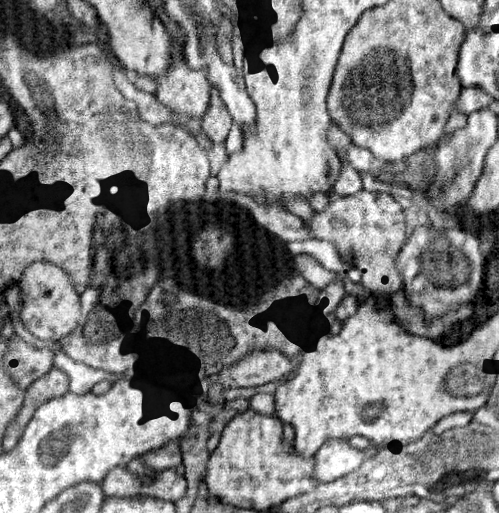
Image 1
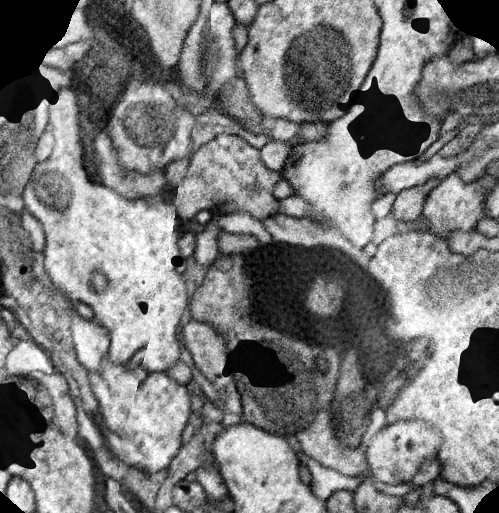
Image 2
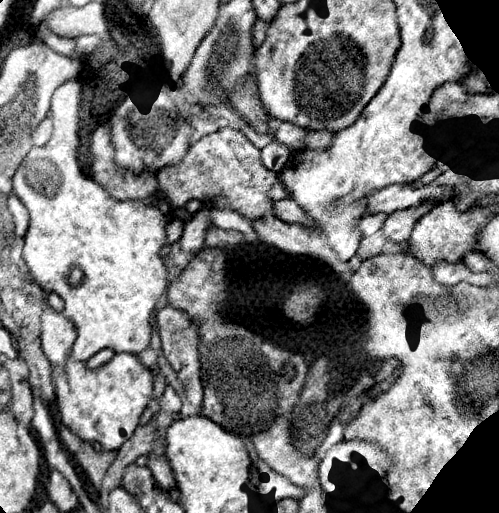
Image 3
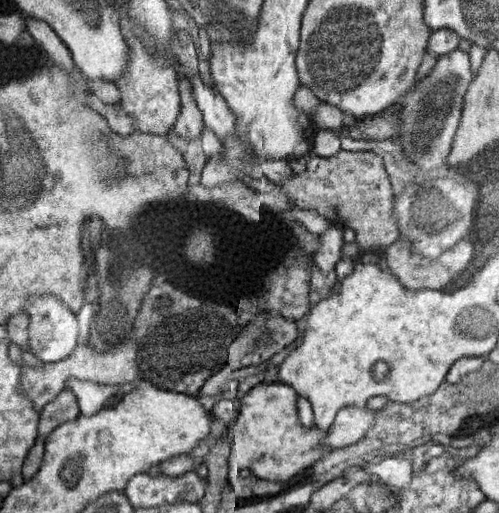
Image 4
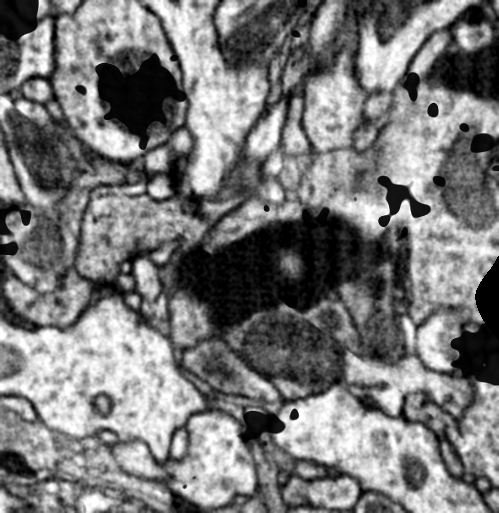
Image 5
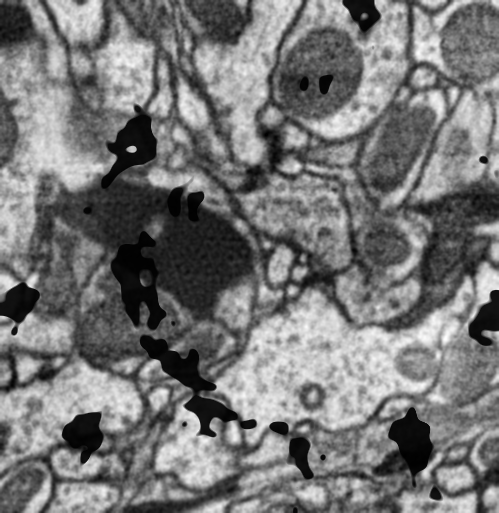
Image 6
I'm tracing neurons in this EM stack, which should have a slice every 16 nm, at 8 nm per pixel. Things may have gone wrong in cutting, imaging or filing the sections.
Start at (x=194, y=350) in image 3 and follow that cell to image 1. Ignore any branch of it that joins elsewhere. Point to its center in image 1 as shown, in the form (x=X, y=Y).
(x=259, y=367)

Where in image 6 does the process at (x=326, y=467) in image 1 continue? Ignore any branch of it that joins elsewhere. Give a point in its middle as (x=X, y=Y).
(x=274, y=448)

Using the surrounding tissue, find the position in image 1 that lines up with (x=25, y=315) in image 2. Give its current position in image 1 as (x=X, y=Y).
(x=399, y=488)

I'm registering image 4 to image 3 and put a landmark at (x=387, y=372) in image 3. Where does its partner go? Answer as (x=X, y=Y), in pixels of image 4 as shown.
(x=92, y=233)

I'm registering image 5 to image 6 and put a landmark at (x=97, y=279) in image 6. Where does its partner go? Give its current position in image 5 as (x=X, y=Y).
(x=343, y=318)

